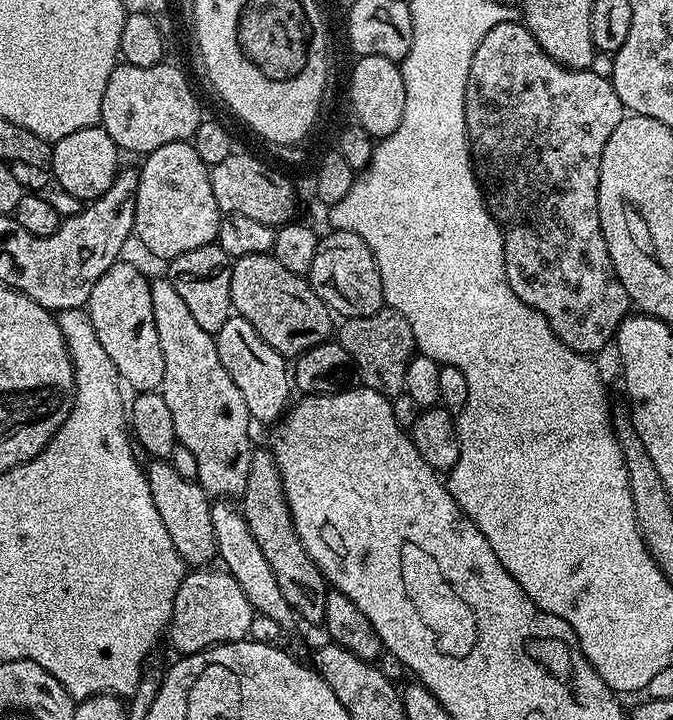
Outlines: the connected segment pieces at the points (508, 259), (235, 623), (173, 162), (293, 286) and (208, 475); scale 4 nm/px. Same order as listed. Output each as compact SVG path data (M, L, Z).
M507 20L490 30L482 42L478 42L478 50L474 50L474 58L470 62L470 74L466 82L466 126L468 127L468 142L476 179L484 194L484 203L488 205L488 213L495 218L504 234L504 261L506 262L506 278L510 282L510 290L526 302L534 310L538 310L550 322L550 330L563 344L570 346L575 352L593 354L613 343L616 331L625 316L630 312L630 301L626 294L626 286L618 282L618 274L614 274L614 266L610 262L610 250L606 250L606 238L602 234L602 222L598 214L598 182L602 166L602 150L606 150L606 142L610 142L610 134L614 134L614 126L622 122L626 115L624 103L618 98L611 79L599 77L589 70L565 68L563 64L550 58L538 46L534 34L523 22Z
M200 566L189 571L178 586L178 594L174 594L170 636L172 632L172 644L180 656L193 656L215 644L243 640L249 635L248 630L256 619L256 613L236 579L227 570L217 568Z
M179 140L166 146L158 146L158 150L147 153L143 157L144 165L139 165L140 181L136 195L136 227L135 239L144 243L144 248L152 256L163 262L171 262L176 257L190 250L198 250L198 246L206 246L216 239L216 231L222 215L218 202L214 202L214 194L210 186L210 168L198 158L191 142Z
M267 252L237 256L232 260L230 298L233 313L246 318L246 322L250 322L250 326L254 326L254 330L258 330L258 334L262 334L262 338L270 342L270 346L274 346L274 350L278 350L278 354L285 358L299 358L303 352L309 352L314 346L325 343L331 337L328 336L331 332L333 335L333 313L324 305L322 298L318 298L311 284L305 277L286 270L282 262L278 262Z
M163 279L151 281L150 302L154 305L158 342L164 355L164 377L159 391L164 393L166 407L174 418L176 439L194 454L198 462L196 480L209 497L243 497L254 451L252 436L248 433L250 417L246 402L238 386L234 386L234 378L226 374L222 358L218 358L215 335L198 326L186 302L174 290L171 279Z

